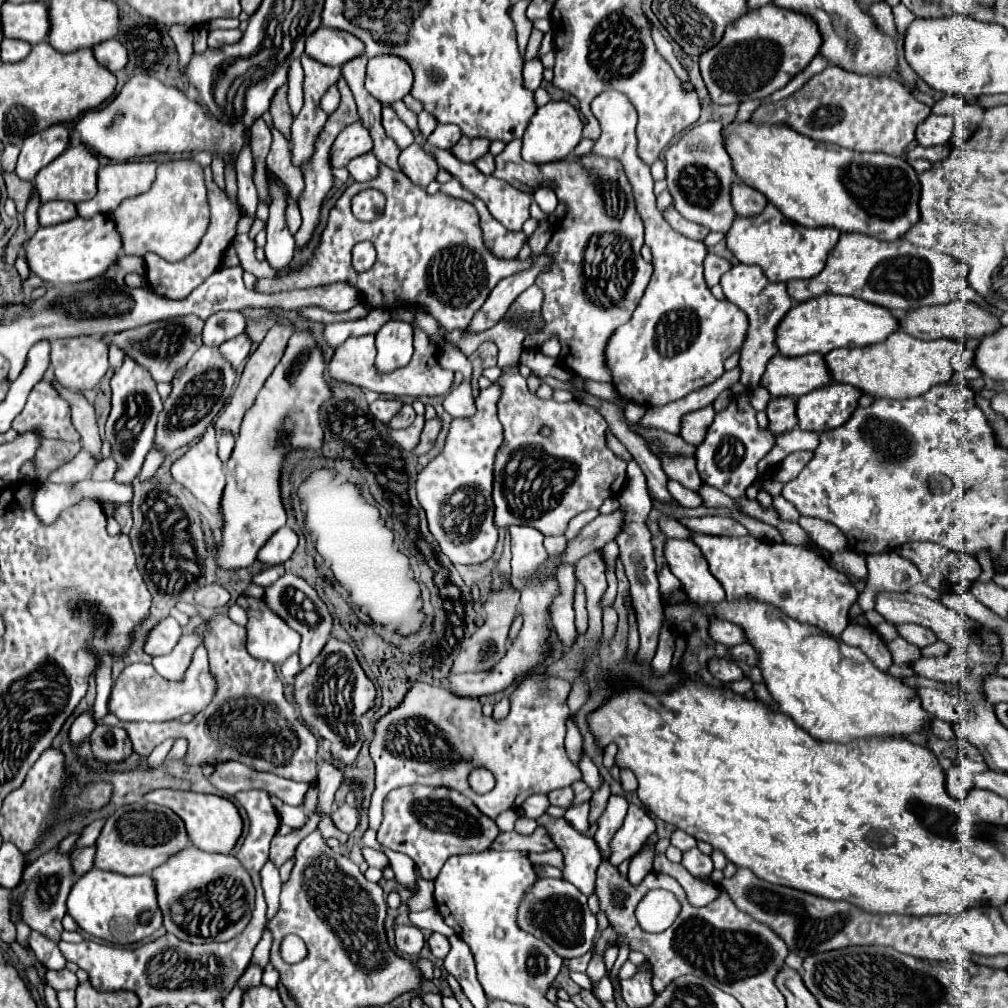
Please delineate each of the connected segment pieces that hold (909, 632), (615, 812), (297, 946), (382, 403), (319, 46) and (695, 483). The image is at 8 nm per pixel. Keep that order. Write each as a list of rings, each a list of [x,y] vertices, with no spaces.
[[[901,625],[901,627],[897,627],[897,631],[905,641],[917,645],[919,649],[923,649],[927,645],[933,645],[937,641],[937,637],[929,629],[921,627],[921,625]]]
[[[611,795],[609,803],[599,817],[599,829],[595,833],[595,841],[599,849],[609,855],[609,839],[613,837],[613,831],[617,831],[627,815],[627,799],[623,795]]]
[[[296,935],[286,936],[280,948],[282,959],[289,964],[295,964],[303,960],[307,955],[305,943]]]
[[[377,399],[373,401],[369,407],[373,411],[373,415],[377,415],[377,419],[381,419],[383,423],[387,423],[393,415],[397,415],[397,411],[403,407],[405,403],[401,399]]]
[[[319,27],[305,41],[305,53],[325,65],[343,65],[347,59],[361,55],[365,45],[347,31]]]
[[[661,457],[661,463],[665,467],[665,473],[669,479],[679,481],[683,487],[699,493],[699,489],[703,487],[703,481],[695,469],[695,459],[685,459],[685,457]]]

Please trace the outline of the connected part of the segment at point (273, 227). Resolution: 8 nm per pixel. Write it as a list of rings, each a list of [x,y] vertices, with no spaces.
[[[275,185],[273,193],[273,203],[269,207],[269,221],[267,221],[267,245],[265,245],[265,257],[267,263],[275,269],[281,271],[285,269],[295,253],[295,243],[293,235],[289,233],[285,225],[285,199],[281,187]]]

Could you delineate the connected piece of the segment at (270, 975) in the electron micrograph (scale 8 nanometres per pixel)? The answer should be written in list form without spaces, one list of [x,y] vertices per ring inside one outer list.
[[[267,965],[263,971],[263,985],[265,987],[269,985],[269,989],[277,989],[277,983],[279,983],[279,973],[275,971],[273,965]]]

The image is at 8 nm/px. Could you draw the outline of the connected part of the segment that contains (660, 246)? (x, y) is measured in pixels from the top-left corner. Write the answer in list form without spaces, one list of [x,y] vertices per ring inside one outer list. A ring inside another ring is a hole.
[[[603,91],[597,95],[591,103],[591,111],[597,117],[601,125],[601,137],[599,143],[593,145],[593,155],[607,157],[607,159],[617,159],[625,175],[633,187],[635,193],[635,207],[639,217],[645,223],[645,243],[653,251],[653,274],[644,295],[635,309],[631,321],[621,325],[615,333],[613,339],[609,341],[609,367],[613,371],[613,385],[617,393],[625,401],[633,401],[639,405],[667,405],[671,401],[677,401],[691,391],[713,383],[723,375],[723,363],[727,357],[731,357],[735,351],[741,351],[745,337],[747,337],[747,327],[749,319],[747,315],[733,303],[729,301],[717,301],[709,287],[705,285],[703,279],[703,259],[707,255],[707,247],[699,241],[687,239],[685,235],[673,231],[669,223],[663,219],[661,211],[655,205],[655,195],[653,195],[653,177],[649,173],[649,167],[641,163],[641,159],[635,153],[635,125],[637,125],[637,111],[631,105],[631,101],[619,93],[619,91]]]

